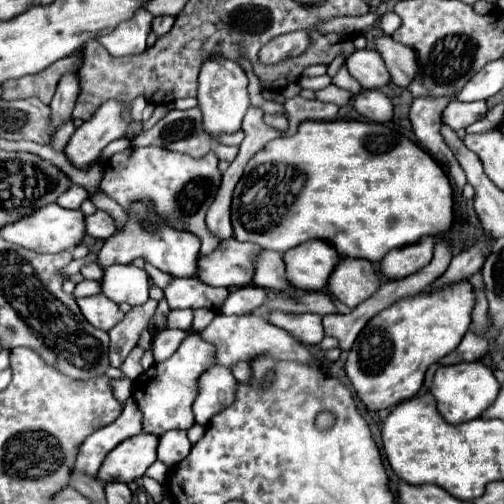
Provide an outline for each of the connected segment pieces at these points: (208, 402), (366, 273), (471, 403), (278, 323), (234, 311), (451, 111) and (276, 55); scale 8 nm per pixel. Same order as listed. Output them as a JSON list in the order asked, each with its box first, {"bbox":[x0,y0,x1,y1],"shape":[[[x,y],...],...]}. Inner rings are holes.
[{"bbox":[193,365,237,425],"shape":[[[213,365],[199,377],[199,395],[193,403],[195,421],[207,425],[211,415],[233,403],[237,381],[227,367]]]},{"bbox":[327,257,381,309],"shape":[[[349,257],[335,267],[327,287],[333,295],[337,295],[339,301],[353,309],[361,301],[369,299],[379,289],[379,285],[381,279],[371,261]]]},{"bbox":[431,361,499,425],"shape":[[[479,361],[441,367],[435,373],[433,385],[431,385],[431,395],[437,401],[437,411],[451,425],[459,425],[459,423],[481,417],[481,413],[493,405],[493,401],[497,399],[497,393],[499,393],[499,383],[493,371]]]},{"bbox":[267,309,323,345],"shape":[[[271,309],[267,313],[267,321],[279,329],[285,329],[297,341],[305,345],[317,345],[323,339],[323,325],[319,315],[301,315],[301,313],[281,313]]]},{"bbox":[217,285,267,315],"shape":[[[247,285],[243,289],[239,287],[229,293],[229,297],[219,307],[217,313],[221,313],[221,315],[247,315],[247,313],[253,313],[257,307],[261,307],[265,303],[265,299],[267,299],[267,291],[263,287],[255,287],[255,285]]]},{"bbox":[443,99,487,129],"shape":[[[453,99],[445,111],[443,111],[443,123],[449,125],[451,129],[467,129],[471,123],[483,119],[487,113],[485,101],[473,101],[473,103],[461,103]]]},{"bbox":[259,31,309,63],"shape":[[[307,31],[285,33],[279,37],[273,37],[271,43],[267,43],[259,51],[259,59],[263,59],[263,63],[279,63],[279,61],[285,61],[289,57],[301,55],[307,49],[307,43],[309,43]]]}]

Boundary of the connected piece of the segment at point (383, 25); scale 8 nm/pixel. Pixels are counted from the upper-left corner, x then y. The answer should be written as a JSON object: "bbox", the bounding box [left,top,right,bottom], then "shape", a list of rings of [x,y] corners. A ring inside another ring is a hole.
{"bbox":[377,11,401,35],"shape":[[[385,11],[385,13],[381,13],[381,17],[379,17],[379,21],[377,21],[377,27],[379,27],[383,33],[387,33],[387,35],[391,35],[395,29],[399,29],[399,25],[401,25],[401,19],[399,19],[399,15],[397,15],[395,11]]]}

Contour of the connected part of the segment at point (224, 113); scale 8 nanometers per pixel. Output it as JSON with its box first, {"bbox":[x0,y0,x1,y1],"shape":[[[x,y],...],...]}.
{"bbox":[197,53,249,141],"shape":[[[217,53],[207,57],[199,73],[197,101],[203,111],[203,129],[211,133],[213,141],[217,141],[221,133],[235,133],[237,129],[241,129],[243,115],[249,107],[249,93],[247,93],[247,75],[239,67],[239,63],[233,59],[225,59],[223,55]]]}

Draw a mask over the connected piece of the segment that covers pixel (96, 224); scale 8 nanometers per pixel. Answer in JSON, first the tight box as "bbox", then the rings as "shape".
{"bbox":[87,211,115,239],"shape":[[[97,211],[89,215],[87,219],[87,235],[97,239],[109,239],[115,233],[115,223],[105,211]]]}

